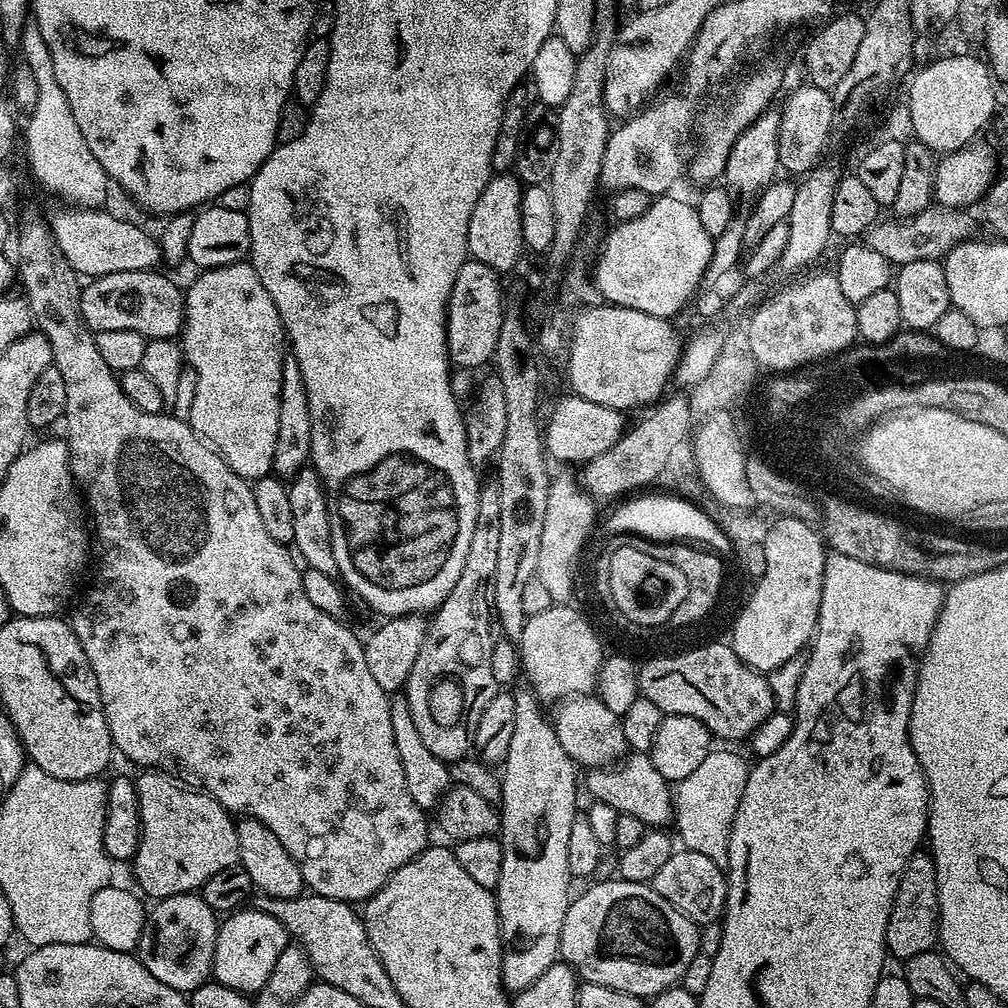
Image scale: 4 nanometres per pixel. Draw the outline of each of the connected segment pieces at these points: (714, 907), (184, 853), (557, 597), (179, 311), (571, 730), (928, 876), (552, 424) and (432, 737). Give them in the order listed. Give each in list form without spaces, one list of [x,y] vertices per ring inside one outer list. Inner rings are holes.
[[[687,850],[673,851],[650,883],[655,892],[662,894],[662,898],[666,898],[670,906],[674,906],[674,910],[686,914],[686,918],[690,918],[698,926],[712,924],[715,920],[717,923],[724,915],[728,877],[725,869],[718,867],[711,858],[706,858],[706,854]]]
[[[144,770],[139,774],[134,783],[140,811],[140,840],[130,867],[136,875],[135,887],[145,897],[195,893],[206,878],[238,863],[236,820],[213,796],[203,790],[191,792],[179,788],[160,770]]]
[[[560,476],[551,481],[546,498],[546,519],[542,522],[542,546],[538,549],[538,566],[535,579],[546,586],[553,605],[569,603],[572,591],[576,588],[576,559],[584,539],[592,532],[596,520],[597,501],[578,483],[577,477]]]
[[[126,270],[89,279],[80,289],[80,309],[88,331],[93,334],[106,330],[134,330],[148,340],[171,340],[181,335],[184,326],[184,292],[160,270]]]
[[[577,693],[567,696],[555,705],[556,713],[551,713],[552,728],[557,732],[558,742],[573,761],[585,768],[607,767],[621,759],[627,751],[625,734],[620,716],[602,704],[594,694]]]
[[[928,854],[911,856],[902,870],[902,878],[898,882],[898,890],[890,910],[890,922],[886,926],[884,939],[887,951],[891,955],[893,952],[900,962],[907,962],[910,958],[914,958],[914,954],[933,951],[938,944],[939,927],[936,864]]]
[[[567,394],[552,408],[548,420],[543,421],[545,453],[553,461],[565,460],[566,463],[583,465],[594,457],[610,450],[625,431],[625,413],[614,410],[610,406],[598,406],[594,402],[586,402],[586,398],[575,394]]]
[[[485,483],[480,489],[478,518],[474,522],[474,534],[462,574],[454,590],[448,592],[448,597],[431,617],[406,685],[410,714],[414,718],[414,726],[418,726],[422,743],[430,754],[445,762],[462,759],[473,751],[472,739],[478,718],[482,718],[486,702],[490,702],[498,691],[490,670],[490,650],[494,650],[498,639],[494,569],[498,567],[499,508],[495,483]]]

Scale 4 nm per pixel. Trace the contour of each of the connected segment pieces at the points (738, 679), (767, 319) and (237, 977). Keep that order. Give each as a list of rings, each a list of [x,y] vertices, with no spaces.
[[[704,648],[703,651],[692,652],[692,655],[681,656],[676,660],[656,660],[648,664],[640,675],[640,695],[650,698],[658,710],[669,716],[689,716],[698,718],[702,726],[706,726],[713,737],[724,740],[744,740],[751,737],[752,731],[776,708],[776,699],[768,685],[768,677],[760,680],[760,676],[753,676],[747,668],[740,667],[736,657],[726,648]]]
[[[835,271],[816,272],[768,300],[746,320],[750,348],[759,367],[769,373],[791,373],[811,360],[823,362],[857,343],[856,305],[842,294]]]
[[[244,911],[231,913],[225,919],[228,921],[225,924],[223,921],[216,929],[212,976],[215,983],[230,986],[230,990],[255,994],[264,985],[266,978],[270,978],[270,970],[274,970],[278,954],[282,954],[282,950],[289,947],[290,935],[278,918],[260,911]]]

